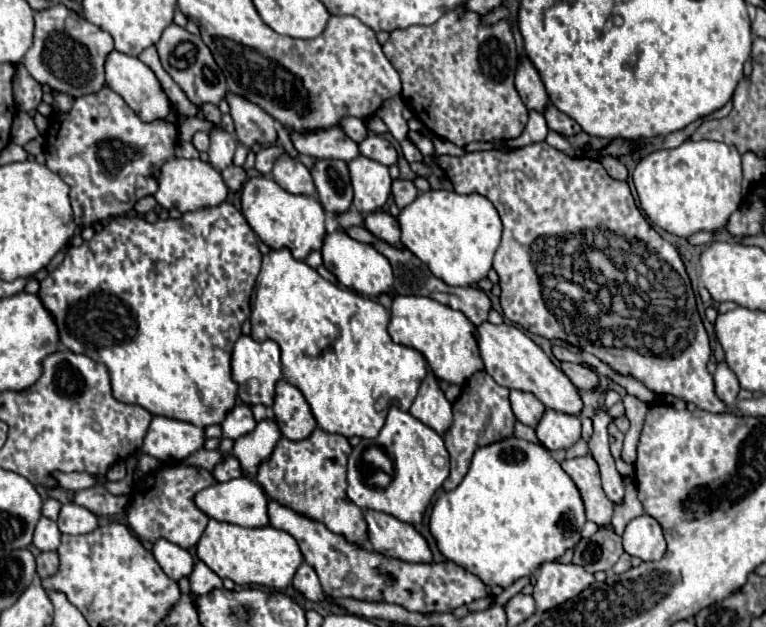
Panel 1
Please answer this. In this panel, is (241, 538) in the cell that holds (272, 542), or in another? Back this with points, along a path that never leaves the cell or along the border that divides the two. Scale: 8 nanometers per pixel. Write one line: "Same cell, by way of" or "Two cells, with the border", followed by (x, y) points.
Same cell, by way of (252, 550)

